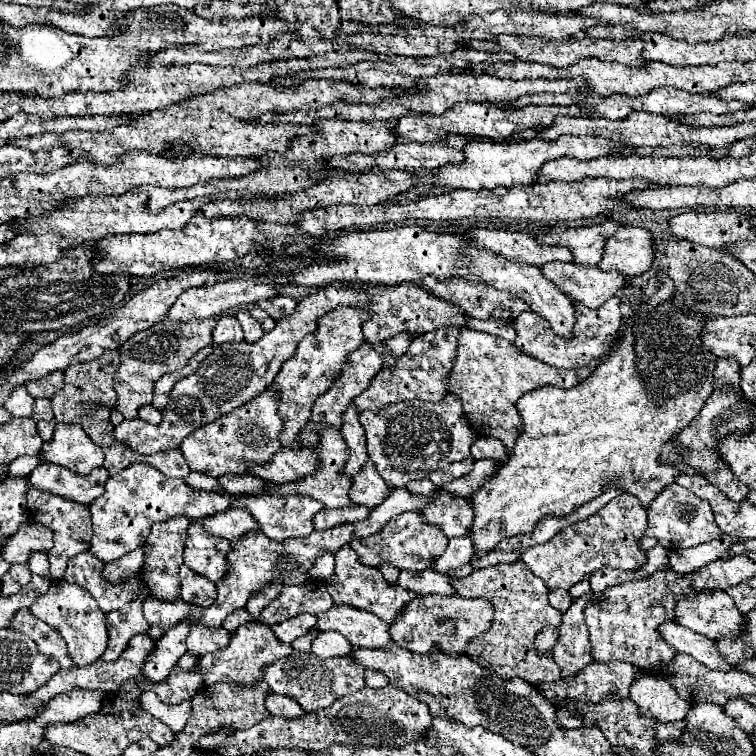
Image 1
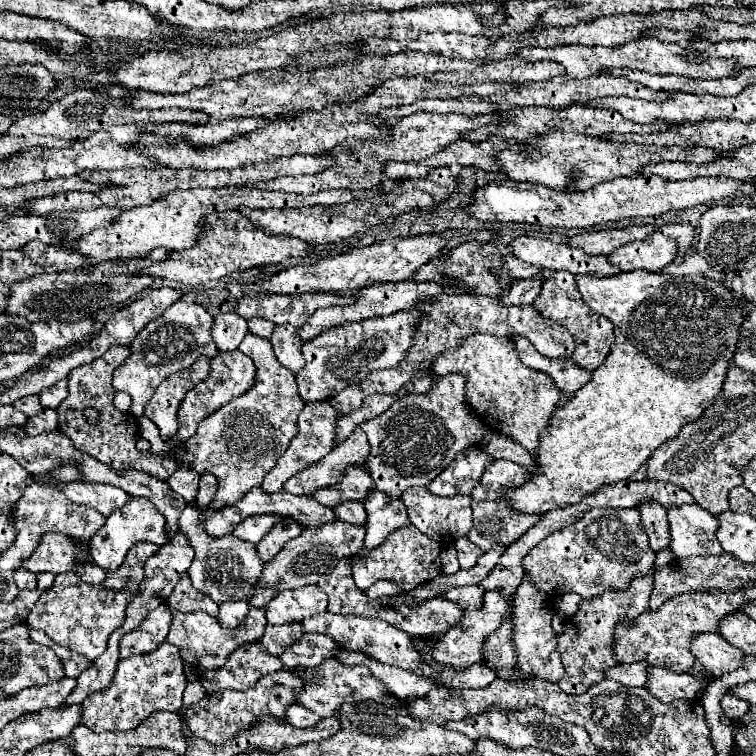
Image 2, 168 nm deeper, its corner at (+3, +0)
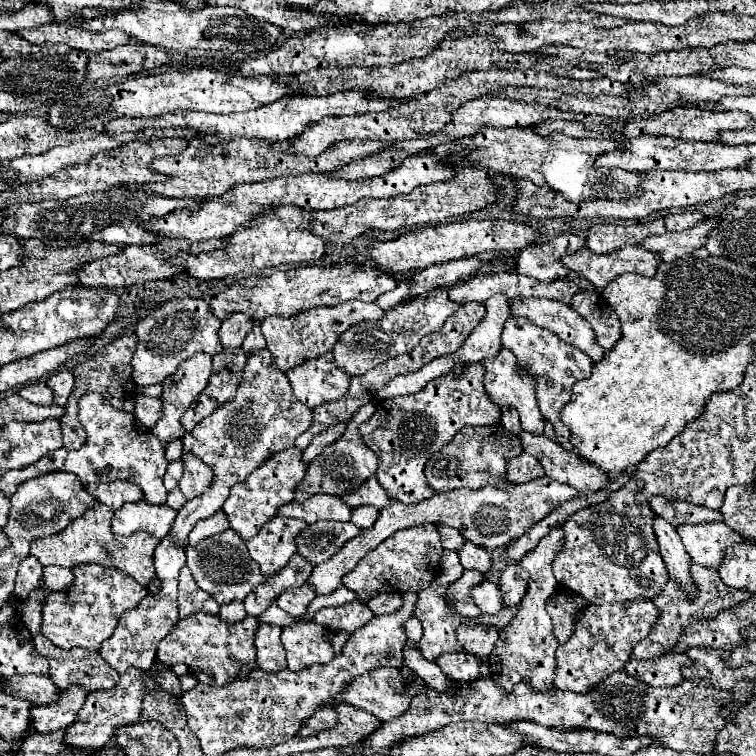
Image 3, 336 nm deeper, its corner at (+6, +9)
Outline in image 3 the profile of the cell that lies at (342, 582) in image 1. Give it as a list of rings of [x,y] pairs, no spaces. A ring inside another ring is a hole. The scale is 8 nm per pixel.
[[[464,571],[462,579],[458,579],[458,583],[450,583],[450,607],[454,607],[454,611],[458,611],[458,615],[466,615],[470,619],[480,615],[480,609],[474,605],[472,597],[470,597],[470,587],[480,583],[484,579],[482,573],[478,571]]]

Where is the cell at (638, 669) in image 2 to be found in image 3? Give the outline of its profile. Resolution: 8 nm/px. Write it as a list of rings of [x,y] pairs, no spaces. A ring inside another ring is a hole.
[[[666,653],[652,661],[642,659],[630,659],[624,665],[624,671],[630,675],[636,675],[640,681],[652,685],[652,687],[672,687],[684,681],[680,667],[690,663],[690,659],[684,653]]]

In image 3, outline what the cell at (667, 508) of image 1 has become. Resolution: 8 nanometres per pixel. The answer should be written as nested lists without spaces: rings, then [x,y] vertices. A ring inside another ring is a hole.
[[[682,523],[682,527],[676,527],[676,531],[694,563],[716,569],[722,561],[726,547],[742,541],[742,537],[734,533],[730,527],[726,527],[726,523]]]

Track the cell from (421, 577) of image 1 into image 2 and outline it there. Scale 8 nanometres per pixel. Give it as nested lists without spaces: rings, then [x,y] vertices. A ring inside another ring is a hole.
[[[477,584],[477,586],[451,588],[441,598],[447,598],[447,600],[453,600],[453,602],[461,604],[461,608],[465,608],[465,610],[479,610],[481,602],[483,602],[483,594],[485,594],[485,590]]]

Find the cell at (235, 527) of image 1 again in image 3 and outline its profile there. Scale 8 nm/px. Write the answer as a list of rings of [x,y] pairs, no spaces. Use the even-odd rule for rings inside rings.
[[[314,495],[314,499],[306,499],[306,503],[286,503],[286,507],[278,509],[278,515],[296,517],[304,523],[316,523],[320,519],[350,521],[350,507],[334,495]]]

